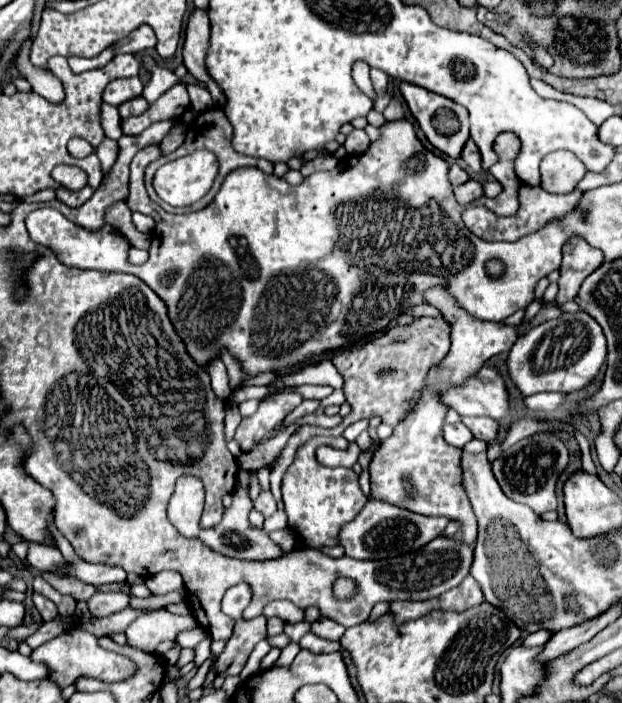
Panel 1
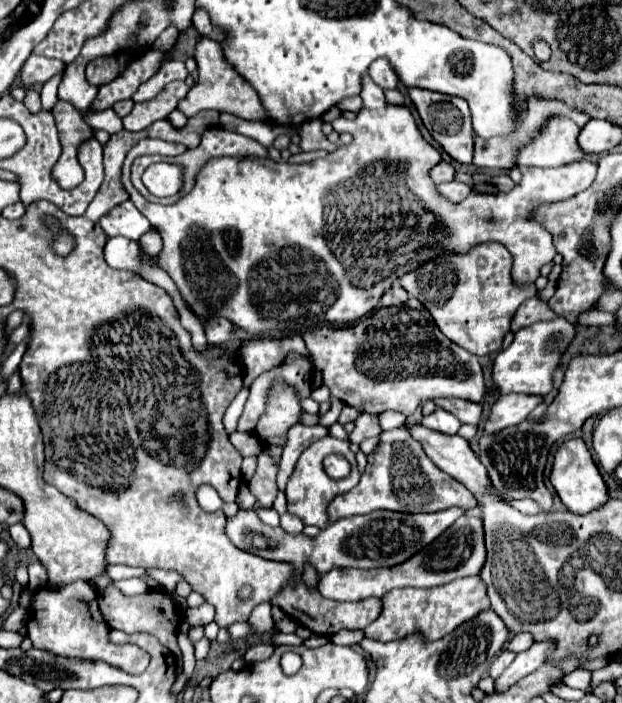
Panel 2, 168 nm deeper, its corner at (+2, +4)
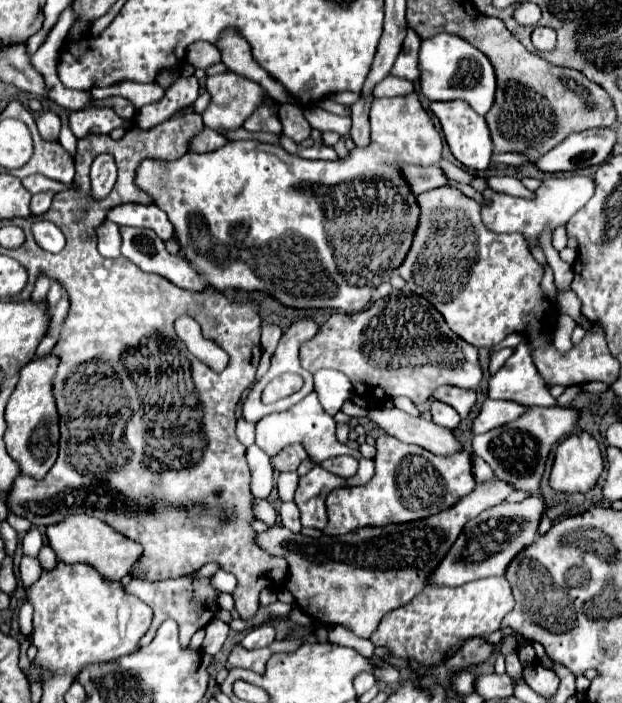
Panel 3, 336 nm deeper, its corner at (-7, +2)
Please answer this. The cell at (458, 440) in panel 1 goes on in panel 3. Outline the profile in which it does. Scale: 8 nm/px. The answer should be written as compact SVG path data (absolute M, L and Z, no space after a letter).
M433 402L431 404L431 416L433 416L433 422L443 426L443 428L449 428L449 430L455 430L461 422L459 414L451 408L451 406L445 406L443 402Z

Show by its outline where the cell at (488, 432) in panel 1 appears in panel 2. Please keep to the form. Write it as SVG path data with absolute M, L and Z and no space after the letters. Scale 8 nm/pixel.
M434 400L434 404L454 414L462 424L478 424L482 414L482 406L470 400Z

